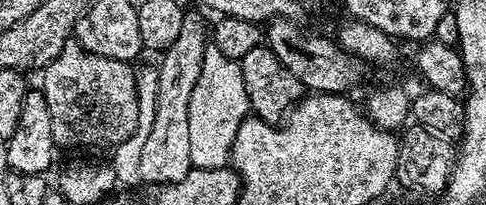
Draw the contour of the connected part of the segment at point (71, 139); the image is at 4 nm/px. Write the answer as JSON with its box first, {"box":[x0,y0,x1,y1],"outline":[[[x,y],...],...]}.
{"box":[41,40,139,150],"outline":[[[72,40],[41,71],[43,83],[41,89],[49,104],[49,116],[53,119],[53,140],[56,147],[88,146],[91,150],[99,150],[102,146],[114,148],[129,136],[135,134],[139,127],[139,84],[137,70],[132,63],[111,60],[105,56],[97,56]]]}

